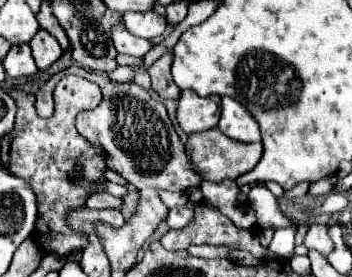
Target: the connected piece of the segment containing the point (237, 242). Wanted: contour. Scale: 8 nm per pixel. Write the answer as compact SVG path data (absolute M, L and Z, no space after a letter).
M199 209L195 219L183 229L171 229L161 237L165 249L177 251L191 245L227 245L231 249L249 251L253 257L263 259L267 249L259 243L259 237L251 229L239 229L229 217L213 209Z

